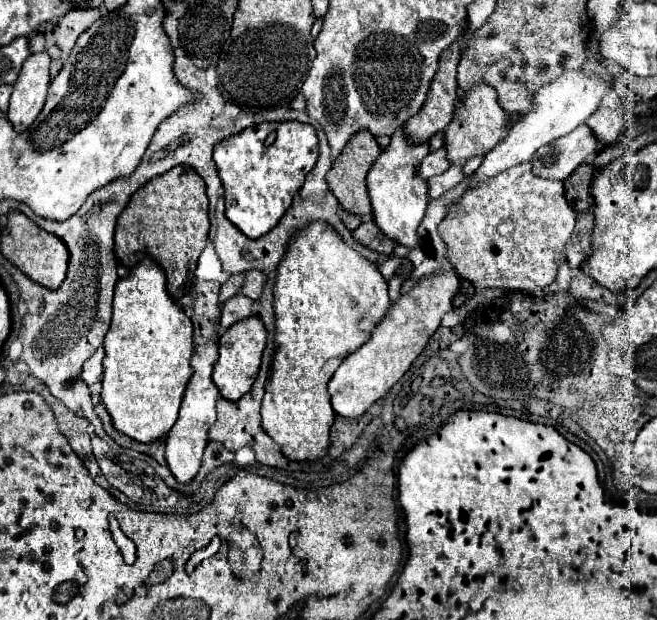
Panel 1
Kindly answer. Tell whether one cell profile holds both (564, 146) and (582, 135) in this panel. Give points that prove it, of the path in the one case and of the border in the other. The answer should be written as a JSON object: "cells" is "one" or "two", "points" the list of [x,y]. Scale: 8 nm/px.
{"cells":"one","points":[[569,142]]}

